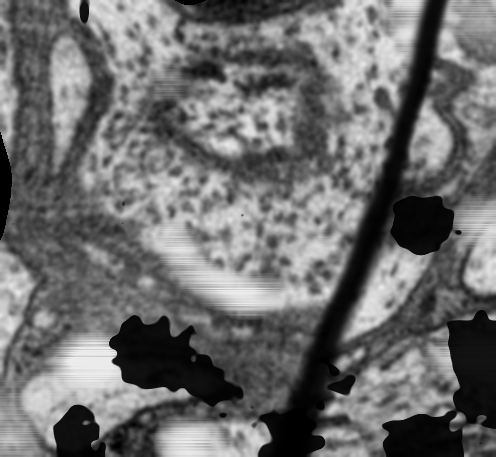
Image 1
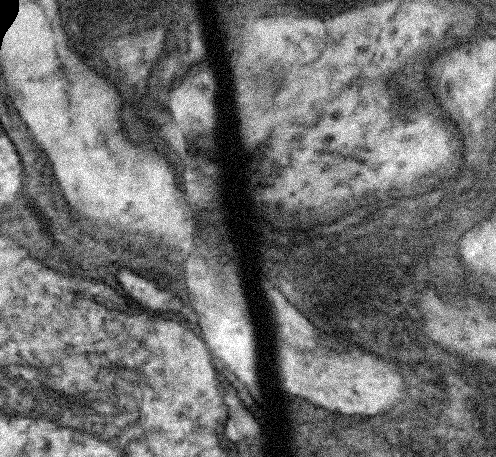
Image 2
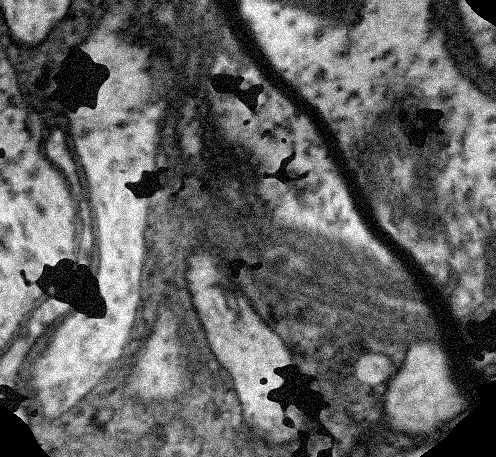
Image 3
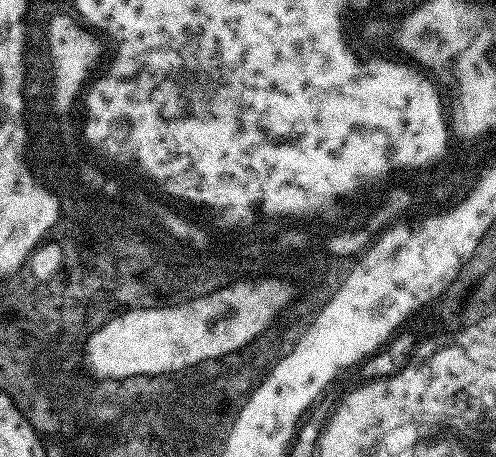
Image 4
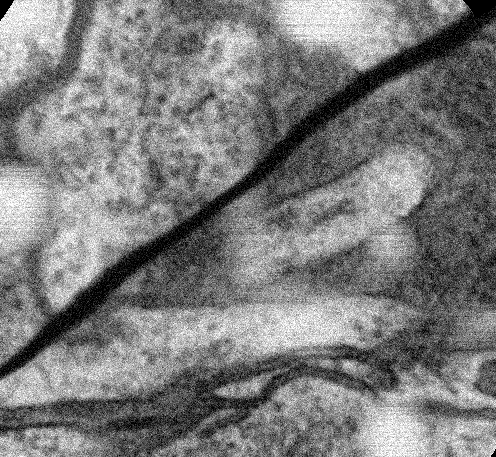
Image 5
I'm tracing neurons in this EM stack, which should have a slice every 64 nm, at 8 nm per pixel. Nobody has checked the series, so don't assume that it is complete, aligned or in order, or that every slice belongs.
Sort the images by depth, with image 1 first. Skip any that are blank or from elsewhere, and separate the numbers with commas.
1, 3, 4, 5, 2

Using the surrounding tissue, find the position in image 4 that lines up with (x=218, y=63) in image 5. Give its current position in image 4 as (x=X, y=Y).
(x=139, y=106)

